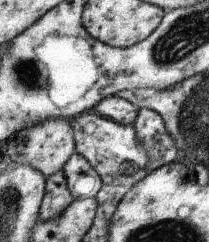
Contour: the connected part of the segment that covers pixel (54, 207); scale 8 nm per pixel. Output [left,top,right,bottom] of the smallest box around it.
[40,172,75,222]

